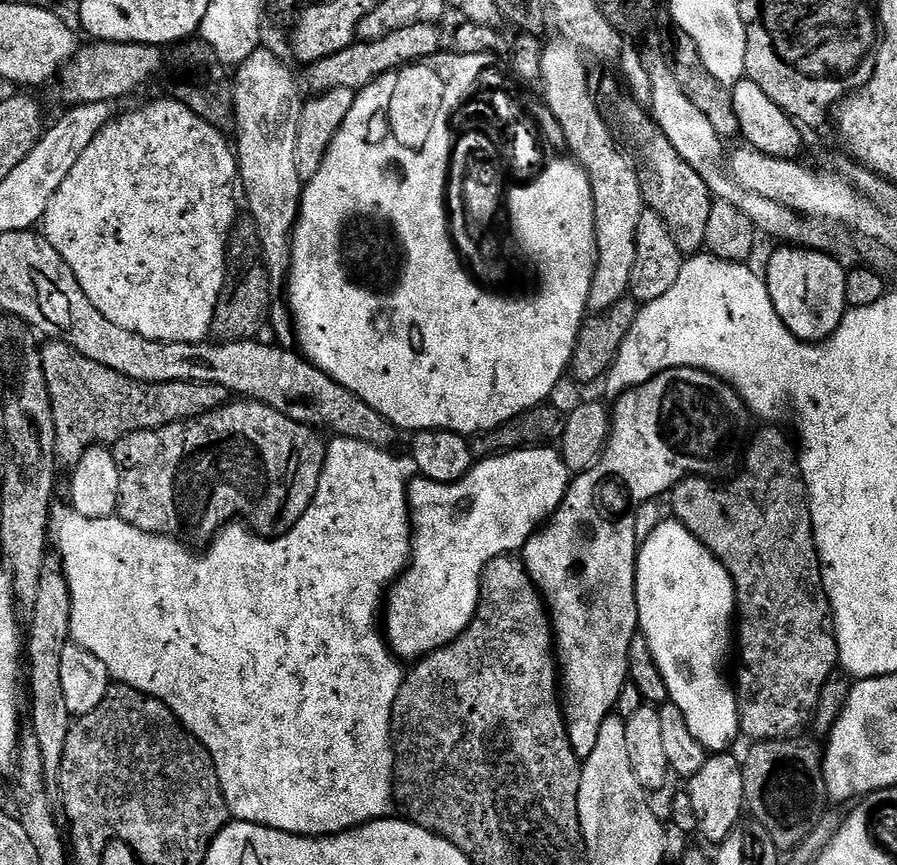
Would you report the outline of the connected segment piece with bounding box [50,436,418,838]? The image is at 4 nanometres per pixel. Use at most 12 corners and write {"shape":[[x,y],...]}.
{"shape":[[336,436],[284,536],[53,507],[71,643],[236,820],[394,808],[411,455]]}

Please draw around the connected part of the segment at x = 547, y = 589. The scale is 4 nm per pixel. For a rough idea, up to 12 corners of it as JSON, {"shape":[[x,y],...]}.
{"shape":[[699,366],[629,388],[522,549],[580,761],[628,679],[636,508],[728,478],[750,413]]}

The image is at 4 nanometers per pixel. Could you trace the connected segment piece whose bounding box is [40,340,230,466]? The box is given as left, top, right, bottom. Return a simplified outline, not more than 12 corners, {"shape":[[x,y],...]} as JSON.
{"shape":[[45,343],[56,456],[229,403],[210,382],[147,384]]}

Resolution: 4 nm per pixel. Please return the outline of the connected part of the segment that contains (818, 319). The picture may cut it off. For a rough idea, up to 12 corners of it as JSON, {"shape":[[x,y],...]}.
{"shape":[[782,246],[768,260],[773,294],[792,292],[793,325],[810,344],[838,330],[845,265]]}

